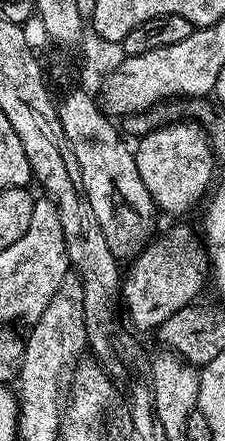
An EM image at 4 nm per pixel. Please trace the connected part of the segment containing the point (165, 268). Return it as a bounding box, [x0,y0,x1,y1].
[122,225,206,330]

